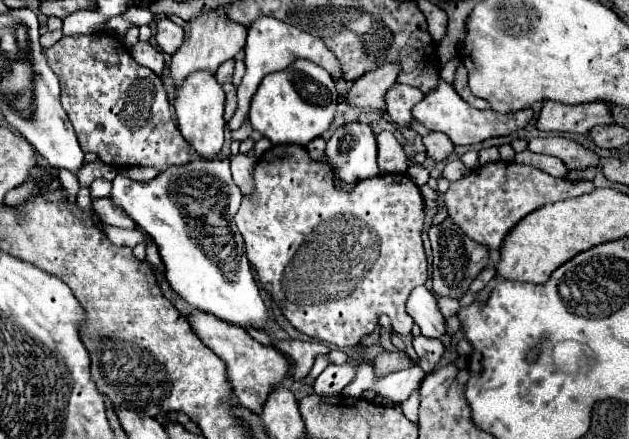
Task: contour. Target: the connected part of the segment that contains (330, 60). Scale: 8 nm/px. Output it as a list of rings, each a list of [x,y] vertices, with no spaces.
[[[274,17],[256,19],[248,27],[248,39],[246,39],[244,51],[246,51],[246,57],[244,57],[244,61],[246,61],[246,73],[244,73],[242,83],[238,85],[238,109],[236,109],[234,117],[228,121],[228,127],[230,129],[240,129],[240,125],[246,121],[248,111],[250,111],[252,97],[254,97],[260,81],[266,75],[270,75],[270,73],[276,73],[276,71],[286,69],[296,59],[308,59],[308,61],[320,65],[322,69],[326,69],[330,73],[330,77],[334,81],[340,81],[342,79],[342,69],[340,69],[338,57],[332,55],[332,51],[326,47],[326,43],[322,39],[318,39],[316,35],[312,35],[308,31],[300,31],[300,29],[296,29],[292,25],[286,25],[284,21],[274,19]]]

